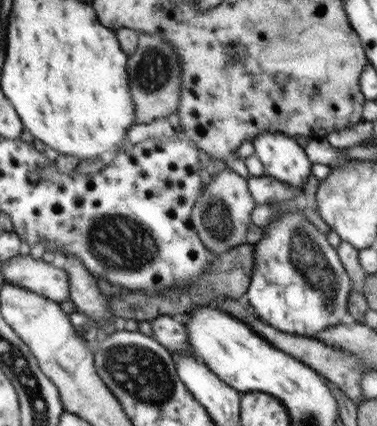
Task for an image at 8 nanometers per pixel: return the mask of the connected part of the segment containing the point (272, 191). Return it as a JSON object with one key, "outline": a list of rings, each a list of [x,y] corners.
{"outline":[[[250,175],[247,183],[256,206],[272,201],[290,201],[303,193],[303,189],[298,191],[297,188],[267,175],[258,177]]]}

